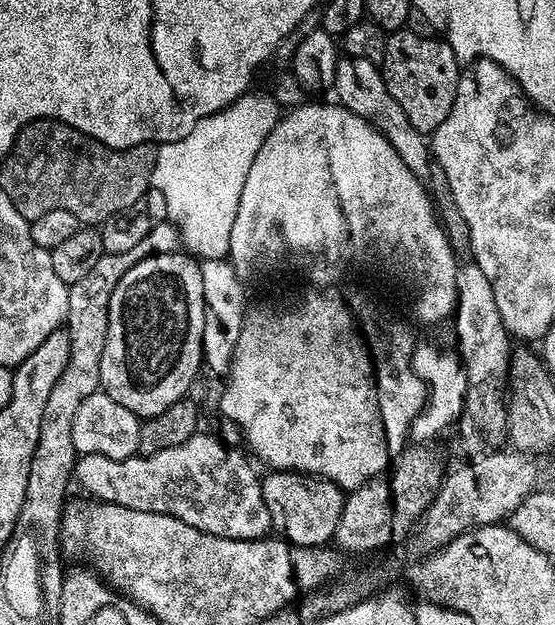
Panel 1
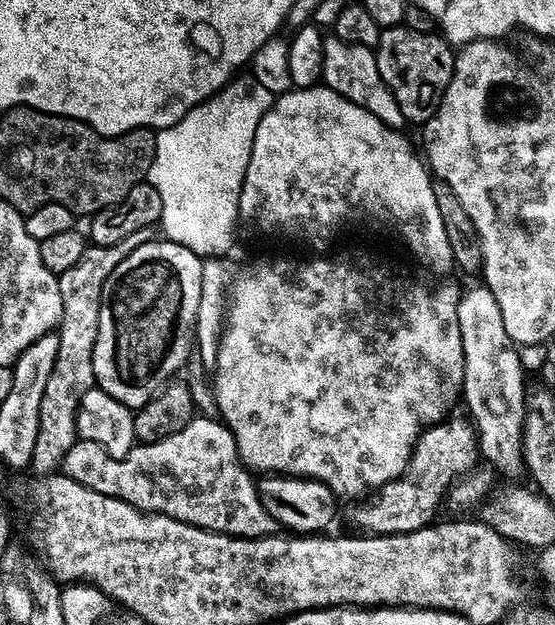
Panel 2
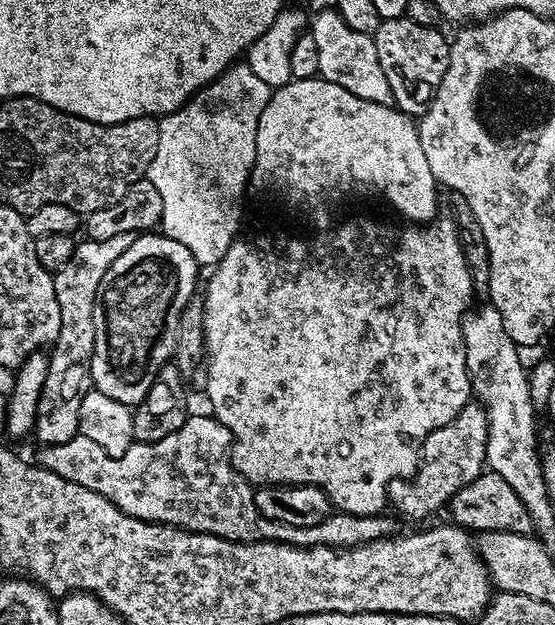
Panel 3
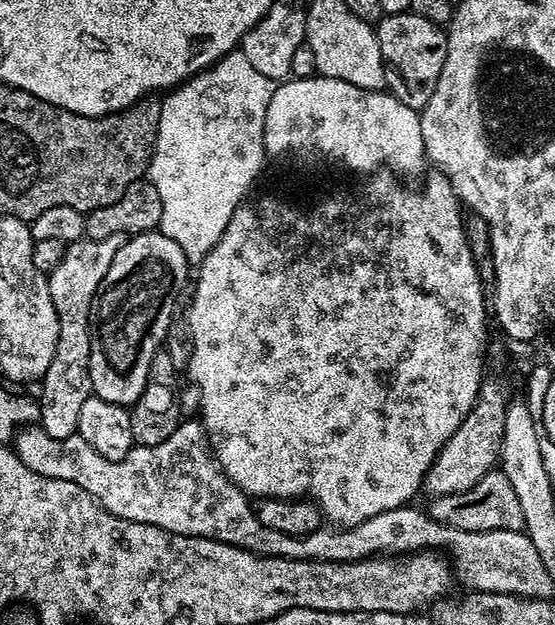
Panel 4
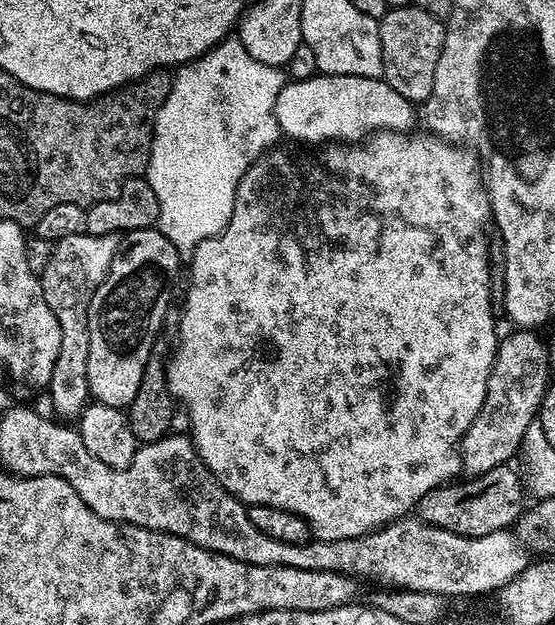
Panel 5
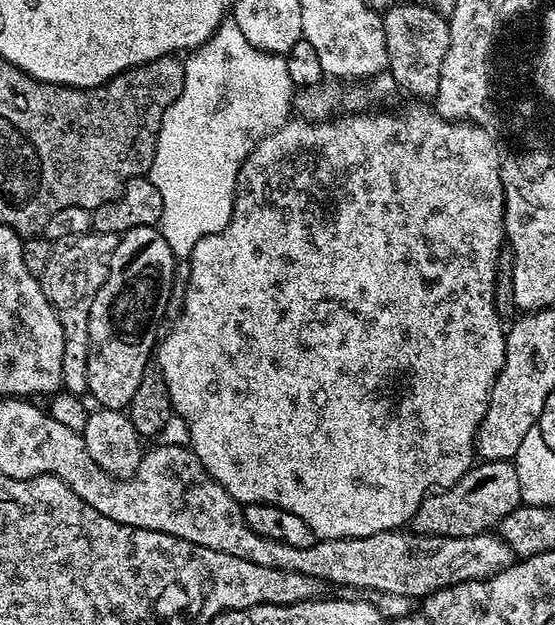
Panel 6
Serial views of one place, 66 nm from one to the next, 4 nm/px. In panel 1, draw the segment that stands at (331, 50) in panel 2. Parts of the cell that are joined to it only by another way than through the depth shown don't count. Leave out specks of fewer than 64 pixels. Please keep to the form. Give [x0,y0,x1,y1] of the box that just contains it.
[332,55,430,182]

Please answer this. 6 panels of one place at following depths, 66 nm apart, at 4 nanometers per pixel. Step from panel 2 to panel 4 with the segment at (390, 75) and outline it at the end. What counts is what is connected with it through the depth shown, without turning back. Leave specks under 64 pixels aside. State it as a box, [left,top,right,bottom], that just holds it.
[375,11,448,110]

